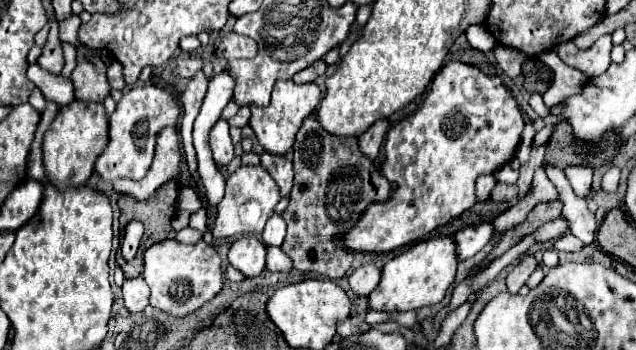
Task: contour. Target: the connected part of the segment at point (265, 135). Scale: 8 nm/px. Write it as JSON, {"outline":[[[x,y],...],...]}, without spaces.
{"outline":[[[292,80],[288,82],[276,82],[274,90],[272,90],[272,100],[266,108],[258,108],[252,106],[252,116],[250,116],[250,126],[260,142],[260,146],[270,152],[270,154],[278,154],[284,156],[292,144],[294,144],[294,136],[300,130],[302,122],[306,116],[310,116],[316,106],[320,104],[320,88],[316,84],[304,84],[304,86],[296,86]]]}

